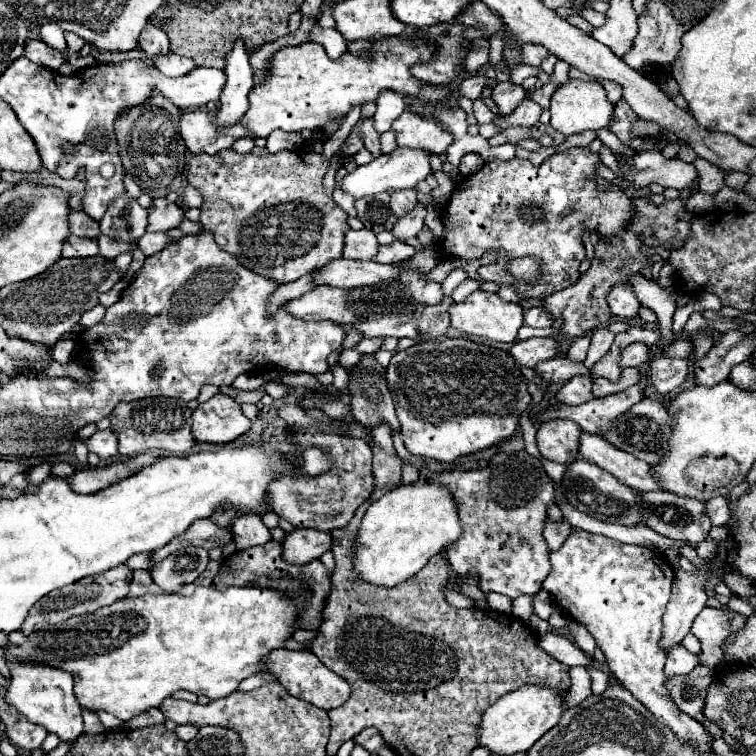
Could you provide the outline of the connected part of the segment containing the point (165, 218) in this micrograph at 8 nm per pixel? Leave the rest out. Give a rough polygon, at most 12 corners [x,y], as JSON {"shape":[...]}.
{"shape":[[154,198],[148,232],[178,228],[184,210],[166,198]]}

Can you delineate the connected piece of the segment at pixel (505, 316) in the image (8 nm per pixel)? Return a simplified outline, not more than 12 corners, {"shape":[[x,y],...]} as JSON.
{"shape":[[494,292],[452,304],[450,324],[468,336],[514,342],[524,308]]}

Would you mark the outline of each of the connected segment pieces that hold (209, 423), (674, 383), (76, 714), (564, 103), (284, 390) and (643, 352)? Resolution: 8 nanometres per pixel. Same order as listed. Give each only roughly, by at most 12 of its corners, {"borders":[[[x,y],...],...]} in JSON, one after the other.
{"borders":[[[216,394],[192,412],[198,442],[224,444],[250,430],[240,404]],[[652,360],[660,394],[676,390],[690,374],[686,360]],[[6,660],[4,700],[62,740],[82,734],[72,674]],[[568,80],[550,100],[564,136],[606,128],[614,106],[600,82]],[[272,381],[266,384],[265,393],[273,399],[287,395],[291,386]],[[634,342],[620,352],[620,368],[640,366],[650,348]]]}

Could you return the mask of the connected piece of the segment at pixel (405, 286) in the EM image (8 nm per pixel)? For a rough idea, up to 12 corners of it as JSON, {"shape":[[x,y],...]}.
{"shape":[[402,272],[402,290],[420,304],[440,304],[438,282]]}

